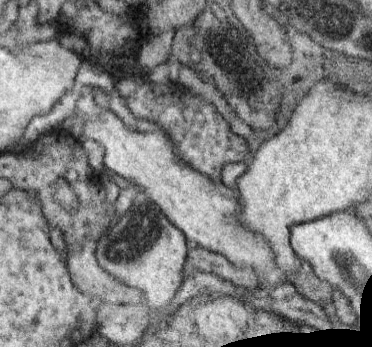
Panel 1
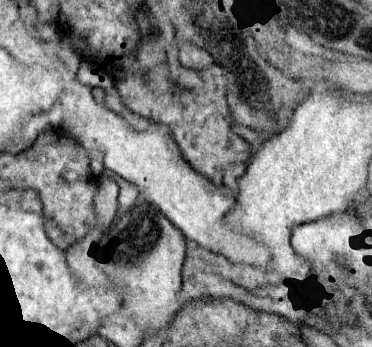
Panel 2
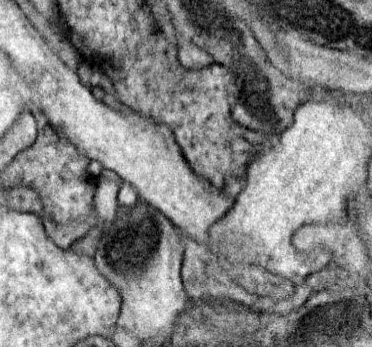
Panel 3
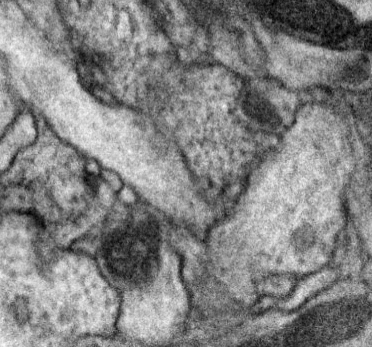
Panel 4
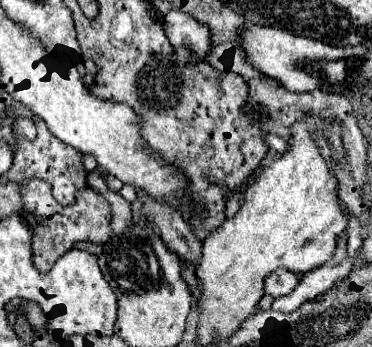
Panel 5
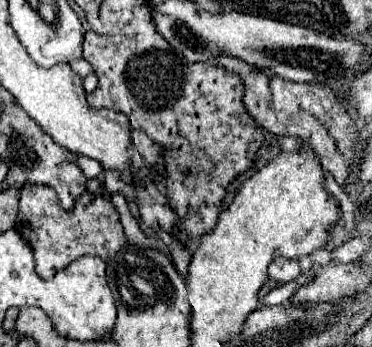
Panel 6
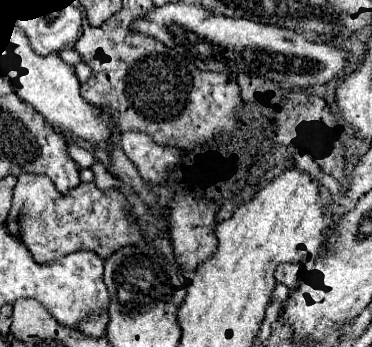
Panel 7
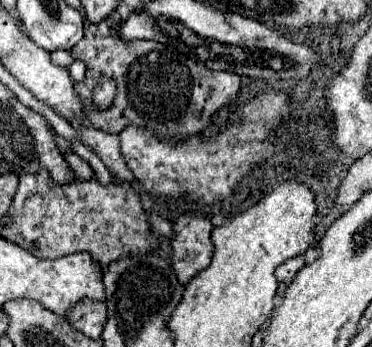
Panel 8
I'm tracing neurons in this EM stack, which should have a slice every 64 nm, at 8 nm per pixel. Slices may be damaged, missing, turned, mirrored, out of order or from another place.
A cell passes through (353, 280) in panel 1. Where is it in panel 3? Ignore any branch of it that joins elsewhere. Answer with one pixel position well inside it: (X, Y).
(347, 250)

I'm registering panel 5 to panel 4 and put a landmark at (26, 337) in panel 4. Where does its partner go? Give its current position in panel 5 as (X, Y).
(26, 337)

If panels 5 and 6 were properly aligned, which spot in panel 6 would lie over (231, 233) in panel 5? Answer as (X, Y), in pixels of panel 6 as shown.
(227, 225)

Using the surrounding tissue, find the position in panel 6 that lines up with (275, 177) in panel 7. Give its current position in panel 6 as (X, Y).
(271, 169)

